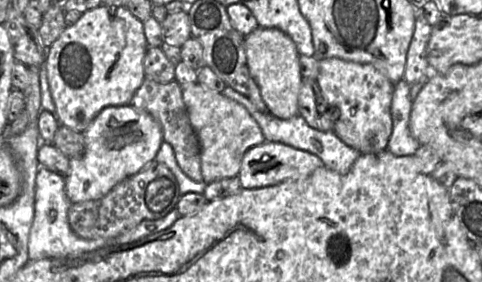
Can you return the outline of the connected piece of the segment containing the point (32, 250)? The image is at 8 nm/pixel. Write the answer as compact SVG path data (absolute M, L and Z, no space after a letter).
M40 166L36 174L35 214L32 227L30 229L28 243L29 260L34 261L42 258L65 258L68 256L78 256L103 246L132 243L152 233L159 232L170 227L180 217L180 214L175 207L166 216L157 220L143 220L131 230L117 237L88 240L77 236L69 225L67 212L71 205L72 203L65 192L65 178L43 166Z

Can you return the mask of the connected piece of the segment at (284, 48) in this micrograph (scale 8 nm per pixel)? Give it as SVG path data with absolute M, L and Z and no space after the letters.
M258 27L245 37L245 52L249 72L260 88L269 113L289 119L299 114L298 95L303 81L300 53L294 41L278 28Z

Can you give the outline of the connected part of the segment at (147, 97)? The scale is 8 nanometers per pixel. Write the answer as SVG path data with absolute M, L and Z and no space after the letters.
M145 78L134 94L130 105L148 112L159 122L163 132L163 140L172 146L176 161L182 171L196 182L203 181L200 144L183 101L181 85L176 80L168 83L158 83Z

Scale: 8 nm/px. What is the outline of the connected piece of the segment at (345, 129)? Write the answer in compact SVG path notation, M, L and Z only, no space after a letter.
M339 58L320 60L320 71L316 83L329 106L340 109L341 114L334 121L335 134L348 146L361 154L379 153L387 149L393 129L391 104L395 84L370 64L361 64Z

